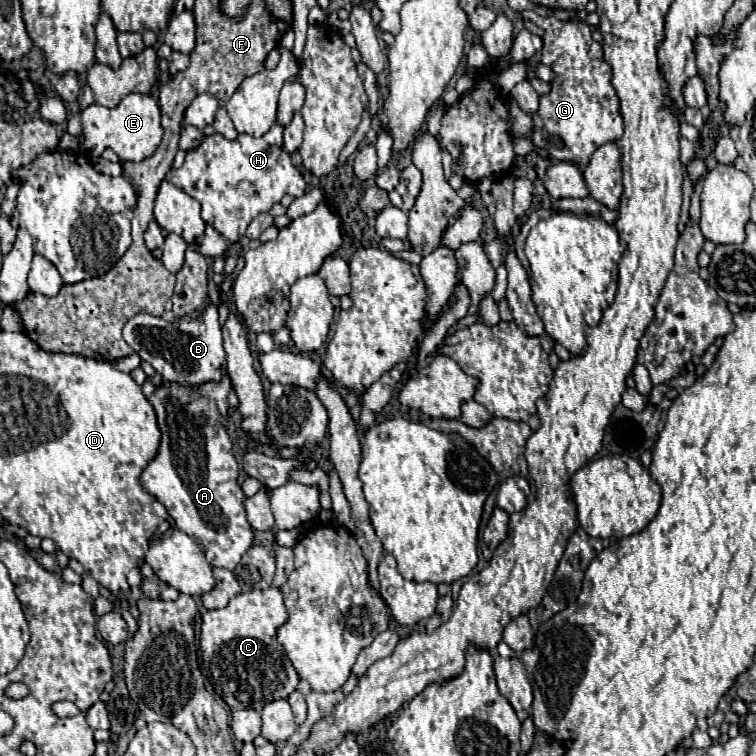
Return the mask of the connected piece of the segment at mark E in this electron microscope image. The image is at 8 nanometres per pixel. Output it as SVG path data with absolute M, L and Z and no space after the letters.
M129 94L115 108L99 106L97 102L93 102L85 110L81 110L81 126L85 136L83 150L91 158L97 158L105 148L111 148L123 162L145 160L145 156L151 156L157 150L163 136L159 104L149 94Z

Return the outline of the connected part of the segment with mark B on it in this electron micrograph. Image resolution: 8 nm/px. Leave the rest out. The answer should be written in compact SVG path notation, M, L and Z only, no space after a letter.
M213 304L205 306L199 318L179 320L175 326L165 326L163 318L155 318L151 314L137 314L125 324L123 338L141 356L141 360L149 362L165 380L201 386L207 382L219 382L223 378L225 350L217 318L217 306Z

